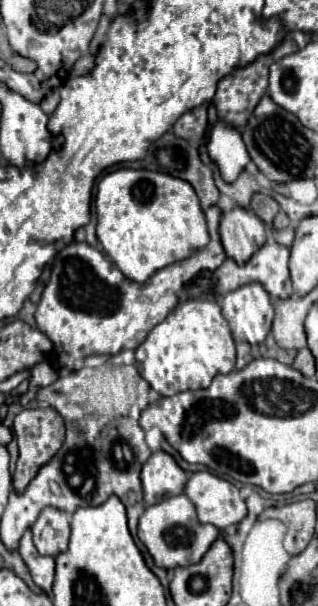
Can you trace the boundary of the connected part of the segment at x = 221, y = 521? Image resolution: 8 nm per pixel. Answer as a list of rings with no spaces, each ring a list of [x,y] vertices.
[[[207,471],[193,473],[185,485],[185,495],[193,501],[201,523],[211,523],[217,529],[239,523],[247,515],[245,501],[239,489]]]

